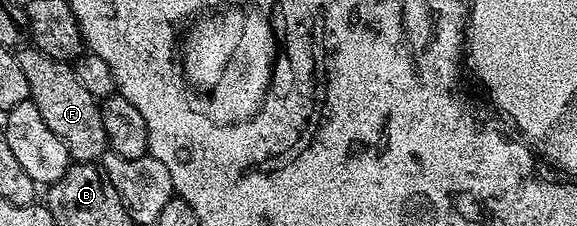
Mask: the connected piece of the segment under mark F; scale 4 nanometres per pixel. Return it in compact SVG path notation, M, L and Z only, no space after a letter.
M34 45L18 48L17 58L21 65L21 73L25 73L25 81L29 81L29 98L35 102L41 117L45 117L45 125L61 137L72 160L77 163L94 163L108 154L109 148L105 137L105 125L101 121L100 100L94 99L77 81L77 73L70 62L54 59Z

